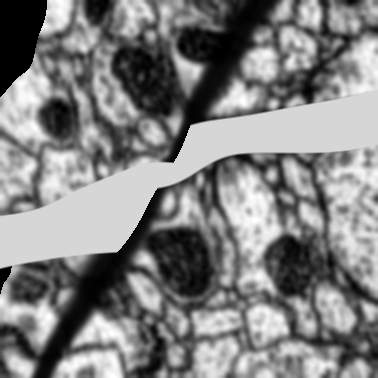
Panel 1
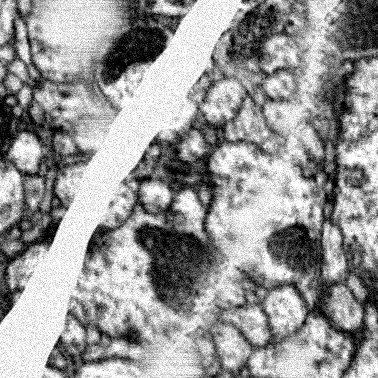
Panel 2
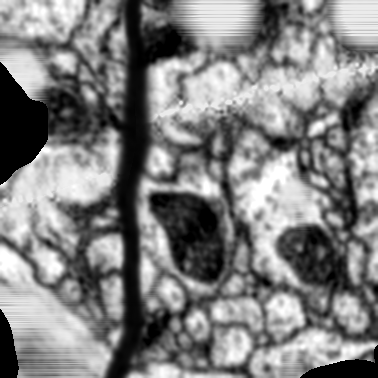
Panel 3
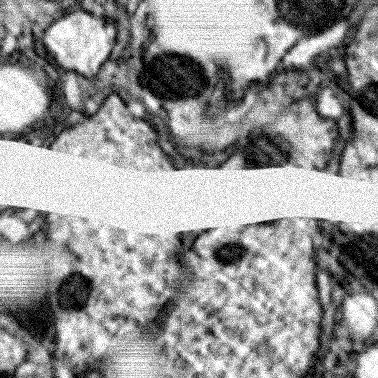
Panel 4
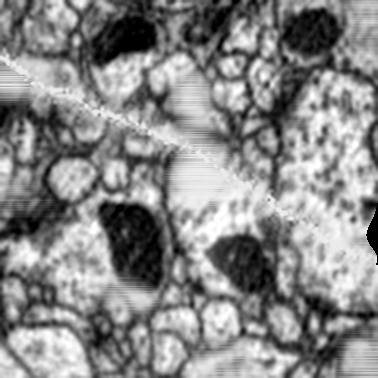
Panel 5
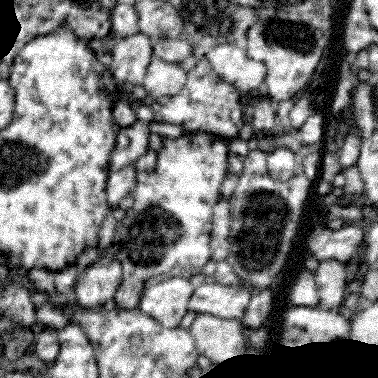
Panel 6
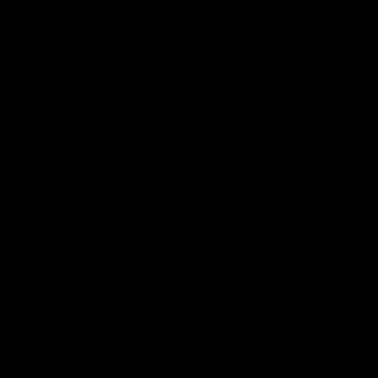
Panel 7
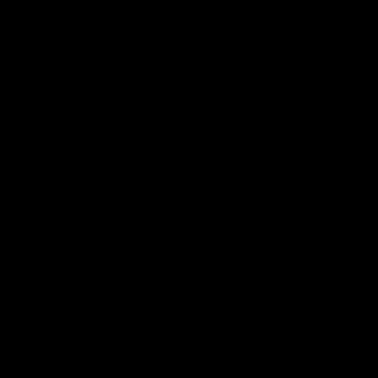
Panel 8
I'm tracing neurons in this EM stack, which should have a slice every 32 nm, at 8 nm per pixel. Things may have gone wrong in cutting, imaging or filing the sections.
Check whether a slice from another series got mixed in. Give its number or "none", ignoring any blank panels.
4

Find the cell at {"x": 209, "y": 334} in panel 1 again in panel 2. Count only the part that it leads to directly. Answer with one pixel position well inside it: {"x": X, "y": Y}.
{"x": 250, "y": 319}

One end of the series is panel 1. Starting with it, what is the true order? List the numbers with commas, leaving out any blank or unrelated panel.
1, 6, 3, 5, 2

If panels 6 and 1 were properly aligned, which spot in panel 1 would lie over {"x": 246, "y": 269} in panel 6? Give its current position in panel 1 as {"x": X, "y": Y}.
{"x": 198, "y": 295}

